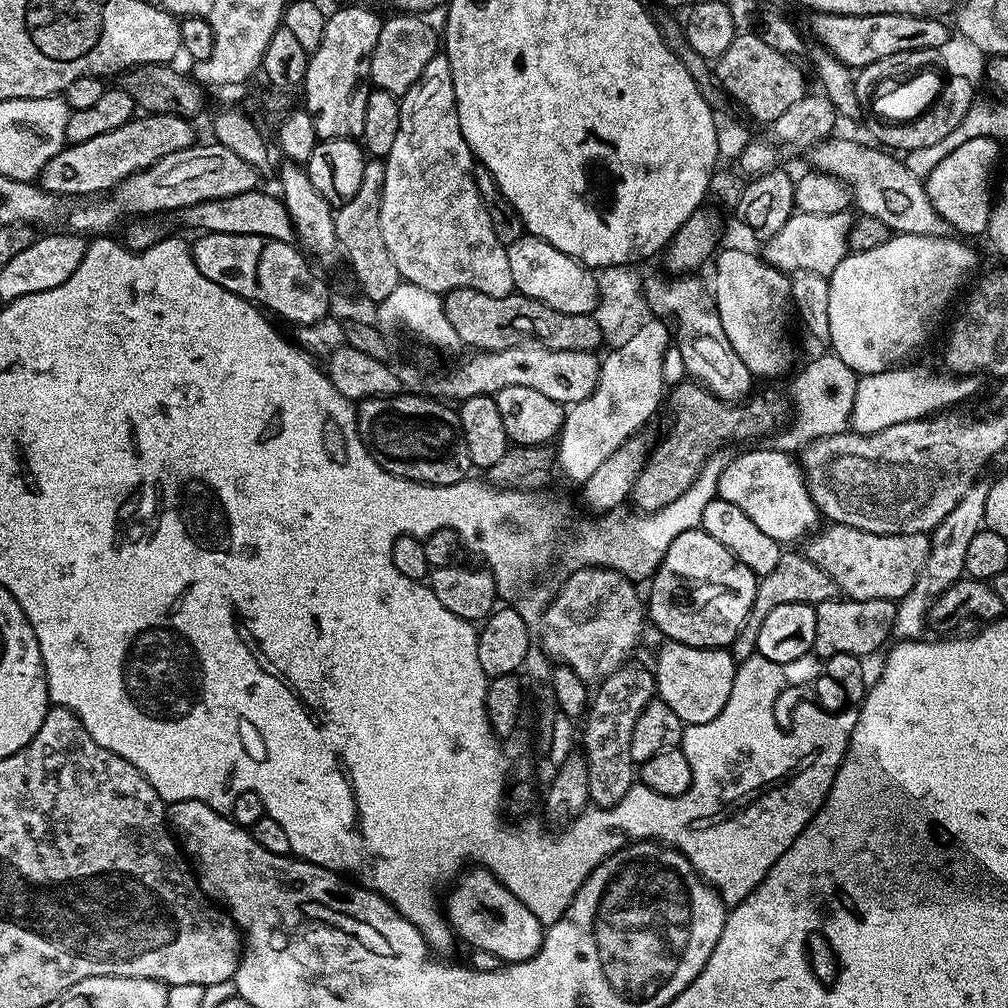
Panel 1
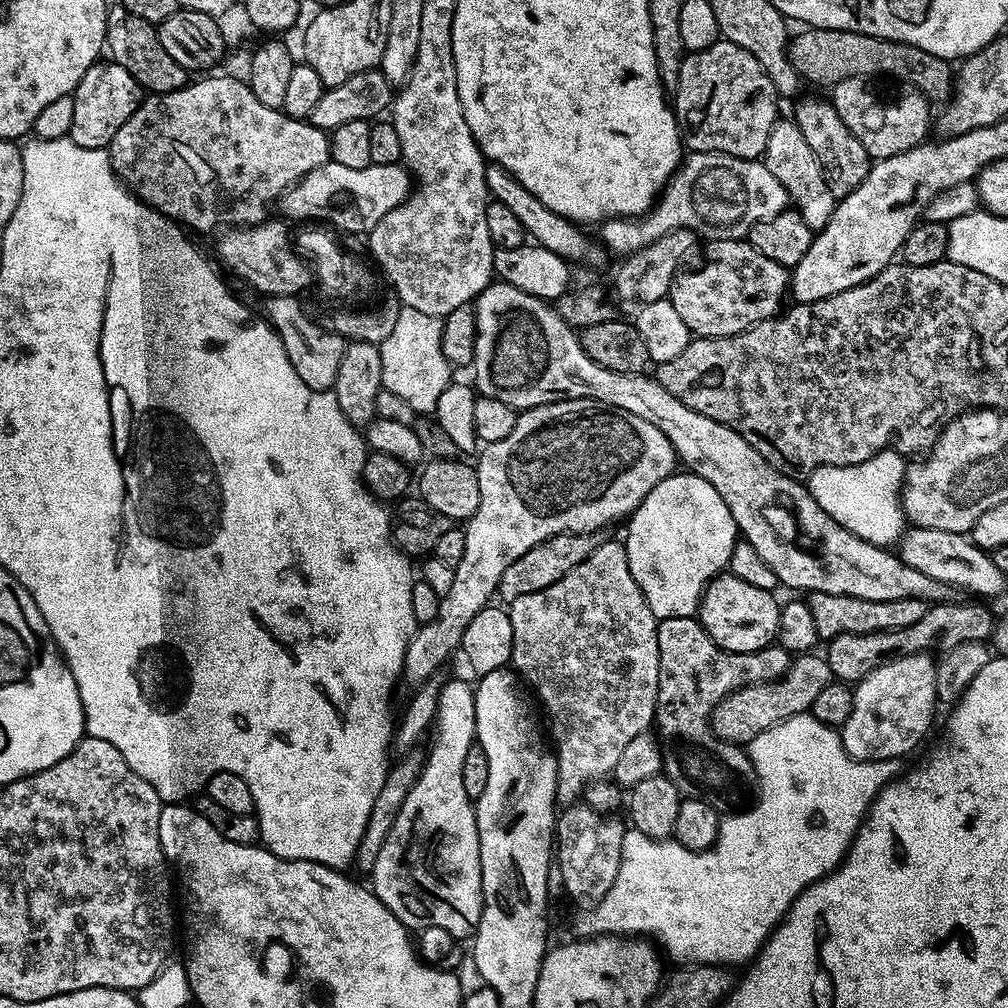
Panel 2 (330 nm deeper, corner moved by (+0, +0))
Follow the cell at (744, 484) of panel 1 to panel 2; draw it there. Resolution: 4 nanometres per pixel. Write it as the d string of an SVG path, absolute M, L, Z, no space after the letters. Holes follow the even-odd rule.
M913 527L899 541L898 555L906 562L906 566L914 566L914 570L922 570L922 574L951 584L957 590L965 588L968 592L977 592L980 598L998 595L1006 584L1006 577L1002 570L998 570L998 566L994 566L991 555L972 543L967 535L958 532Z

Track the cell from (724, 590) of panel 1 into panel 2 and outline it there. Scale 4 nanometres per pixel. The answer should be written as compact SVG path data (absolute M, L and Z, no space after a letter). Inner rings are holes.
M731 574L718 575L708 583L708 587L704 589L700 597L700 607L698 609L699 627L703 628L705 634L715 642L717 649L723 650L724 652L757 652L758 650L769 647L777 639L776 631L778 630L782 604L781 601L776 601L774 597L775 595L772 592L758 590L758 586L750 586L750 582L742 582L742 578L738 578L737 576Z

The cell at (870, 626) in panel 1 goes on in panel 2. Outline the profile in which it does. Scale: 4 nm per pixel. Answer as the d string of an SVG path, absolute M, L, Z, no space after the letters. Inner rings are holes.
M945 602L932 604L914 626L899 628L893 632L867 632L866 634L838 634L827 641L826 659L833 677L840 682L858 682L878 666L891 660L906 658L919 652L932 650L935 644L941 644L944 650L952 649L960 643L988 642L992 638L992 629L996 627L997 617L987 608L987 603L960 604Z

